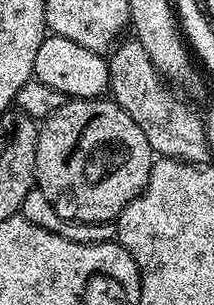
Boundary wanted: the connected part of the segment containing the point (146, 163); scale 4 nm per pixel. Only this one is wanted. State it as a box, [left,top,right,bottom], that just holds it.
[34,98,156,222]

